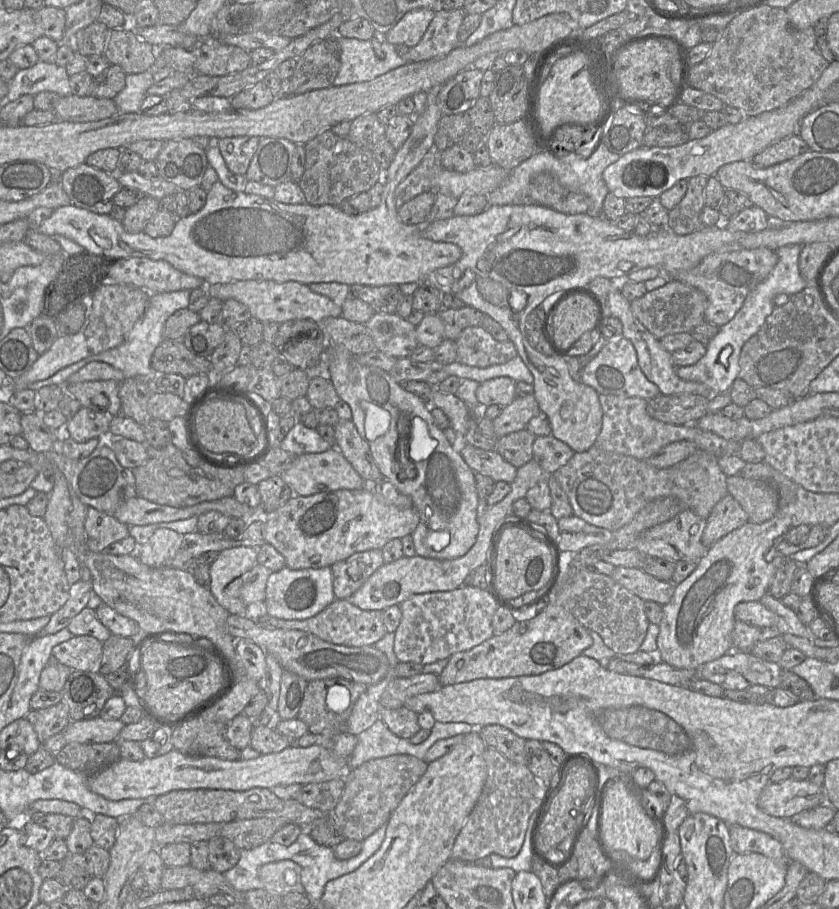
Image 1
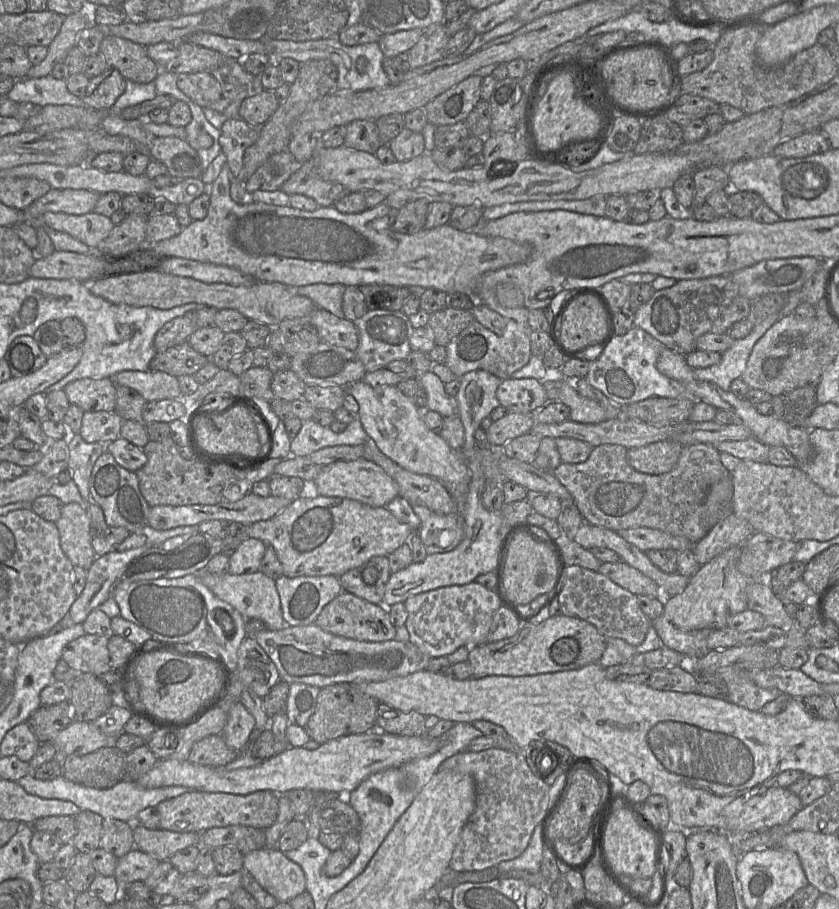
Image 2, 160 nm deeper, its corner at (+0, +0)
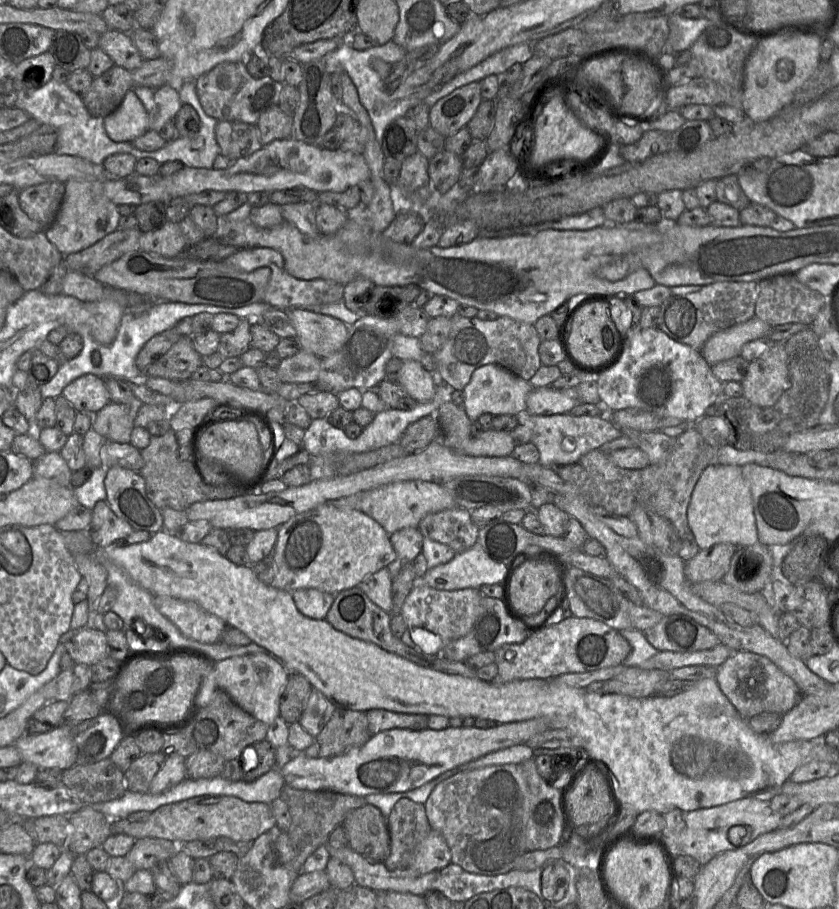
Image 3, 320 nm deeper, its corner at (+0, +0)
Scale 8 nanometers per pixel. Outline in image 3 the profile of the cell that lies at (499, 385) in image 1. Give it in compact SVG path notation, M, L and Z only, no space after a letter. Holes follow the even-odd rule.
M550 386L533 388L527 397L526 412L531 415L567 414L579 404L578 394L575 387L556 389Z

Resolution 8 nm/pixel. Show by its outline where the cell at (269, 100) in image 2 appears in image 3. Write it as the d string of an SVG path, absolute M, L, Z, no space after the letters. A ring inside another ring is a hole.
M273 105L260 115L256 126L262 145L290 138L293 126L292 115L284 112L279 105Z

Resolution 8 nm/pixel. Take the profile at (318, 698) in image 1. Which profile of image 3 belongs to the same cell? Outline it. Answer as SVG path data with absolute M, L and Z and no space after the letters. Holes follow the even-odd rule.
M336 708L315 740L320 745L319 757L331 758L364 745L371 737L366 712Z

